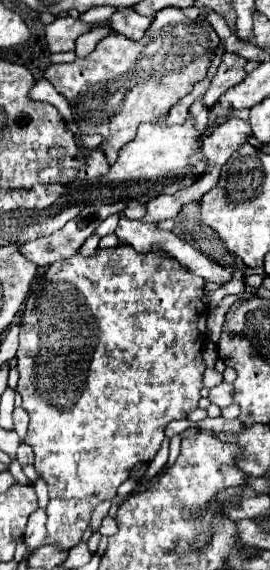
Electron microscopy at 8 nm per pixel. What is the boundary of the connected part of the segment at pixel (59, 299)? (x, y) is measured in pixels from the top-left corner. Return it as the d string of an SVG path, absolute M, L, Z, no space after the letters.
M119 244L117 248L97 248L93 256L83 256L83 254L73 254L67 260L59 260L47 268L43 274L43 284L37 284L29 298L25 300L25 310L21 316L21 334L19 334L19 350L17 350L17 370L19 370L19 394L23 398L23 408L27 410L31 422L29 430L25 436L25 442L33 448L35 452L35 468L37 472L45 478L49 486L49 506L47 506L47 538L45 544L55 544L59 548L73 548L75 544L81 542L87 526L89 526L89 516L93 508L101 500L115 498L119 484L123 484L129 478L129 470L135 464L151 462L153 456L157 454L161 442L163 442L163 432L165 426L171 420L185 418L191 410L197 408L199 402L199 390L203 388L203 358L201 358L201 348L207 338L205 334L205 316L207 316L207 306L201 302L203 296L203 284L199 276L193 276L191 272L185 272L177 260L169 256L159 256L155 252L139 254L129 244Z

